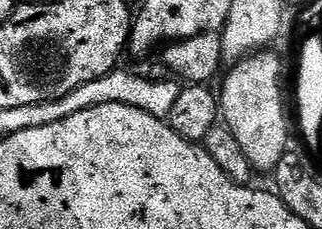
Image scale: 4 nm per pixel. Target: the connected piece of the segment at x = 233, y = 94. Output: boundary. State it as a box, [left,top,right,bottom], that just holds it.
[219,52,291,171]

